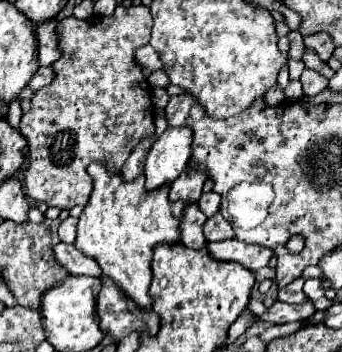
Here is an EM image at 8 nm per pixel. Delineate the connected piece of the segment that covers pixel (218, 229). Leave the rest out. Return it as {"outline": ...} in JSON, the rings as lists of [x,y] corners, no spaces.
{"outline":[[[214,213],[212,217],[206,219],[204,223],[204,237],[206,241],[220,241],[220,239],[232,239],[234,231],[228,225],[228,221],[224,221],[224,217],[220,213]]]}

